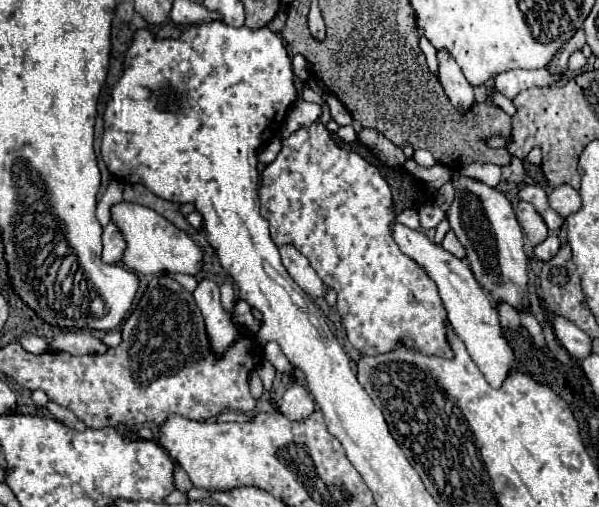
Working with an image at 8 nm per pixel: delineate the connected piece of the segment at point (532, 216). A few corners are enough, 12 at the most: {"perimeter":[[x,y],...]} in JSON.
{"perimeter":[[518,202],[516,218],[532,246],[546,240],[548,228],[532,204]]}

